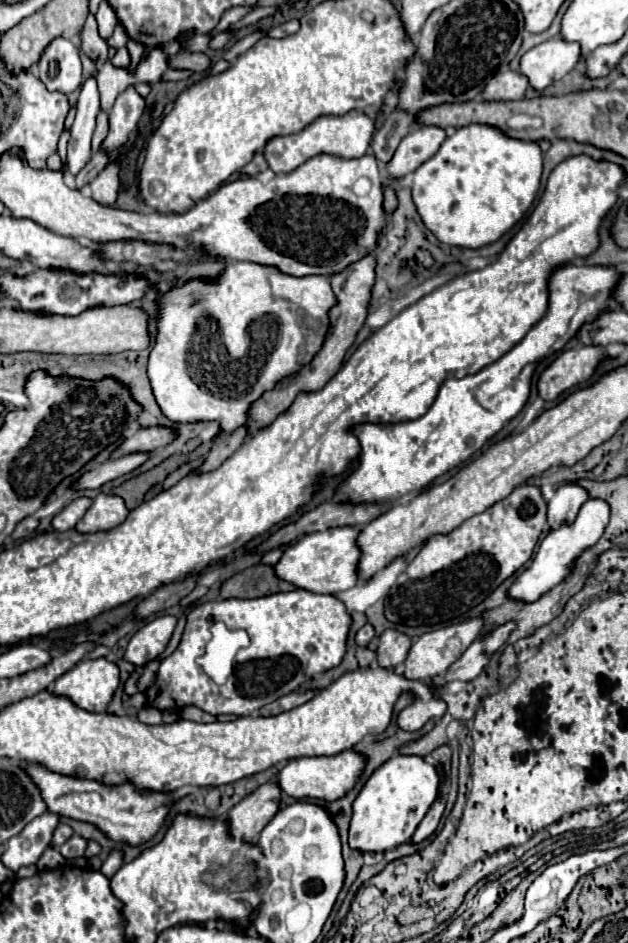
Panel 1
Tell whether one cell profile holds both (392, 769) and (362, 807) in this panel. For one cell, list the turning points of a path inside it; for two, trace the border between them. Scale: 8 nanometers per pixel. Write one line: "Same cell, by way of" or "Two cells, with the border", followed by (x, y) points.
Same cell, by way of (383, 773)

